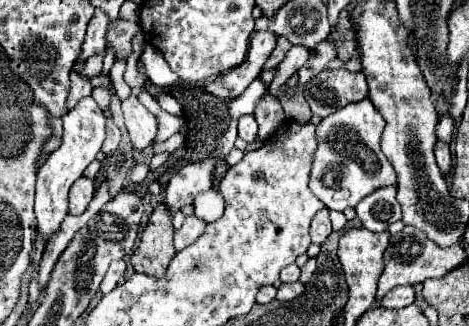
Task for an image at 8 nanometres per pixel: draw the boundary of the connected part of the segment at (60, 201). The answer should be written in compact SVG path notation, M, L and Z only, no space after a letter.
M83 97L71 111L67 111L63 117L63 141L61 147L55 149L47 161L37 171L37 195L35 195L35 215L37 215L37 231L45 239L49 239L51 233L55 233L61 225L61 221L67 215L67 191L69 187L83 175L87 165L95 159L95 155L101 151L101 145L107 137L107 117L105 111L99 109L93 97Z

